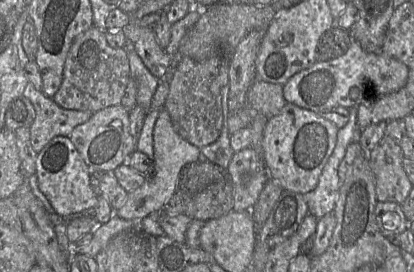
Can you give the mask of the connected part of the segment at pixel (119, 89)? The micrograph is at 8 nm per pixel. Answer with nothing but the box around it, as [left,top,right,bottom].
[53,26,130,112]

